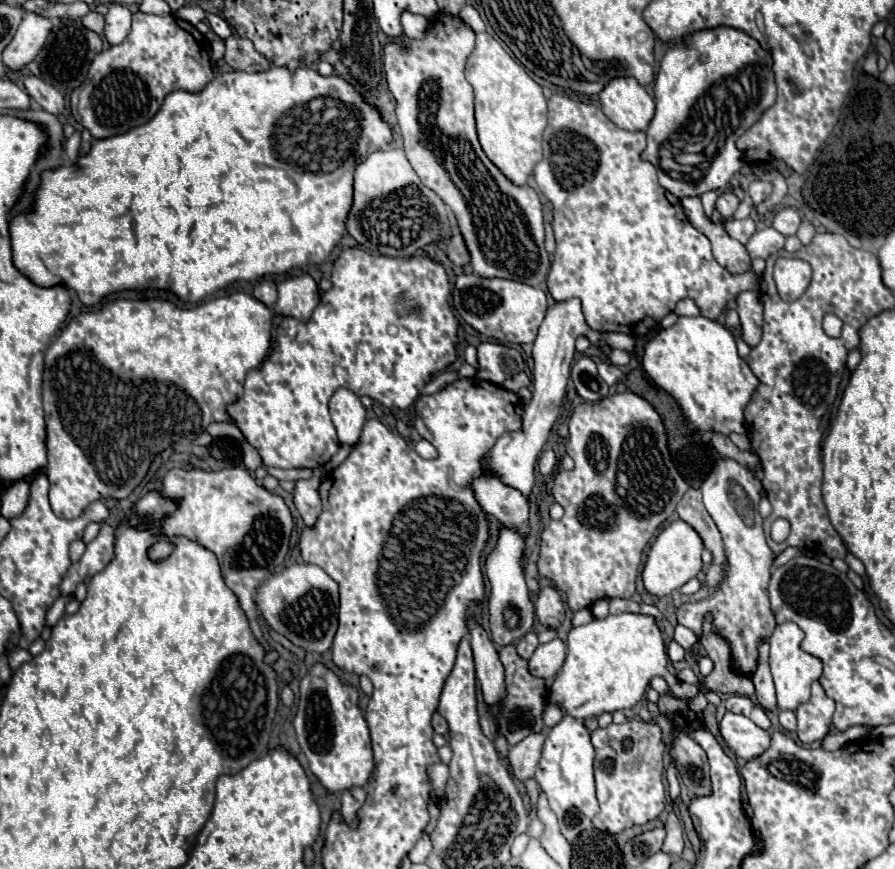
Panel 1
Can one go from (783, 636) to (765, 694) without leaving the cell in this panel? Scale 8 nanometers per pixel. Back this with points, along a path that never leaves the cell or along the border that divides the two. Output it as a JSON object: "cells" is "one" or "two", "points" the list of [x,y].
{"cells":"two","points":[[768,638],[769,667],[774,681],[778,712]]}

